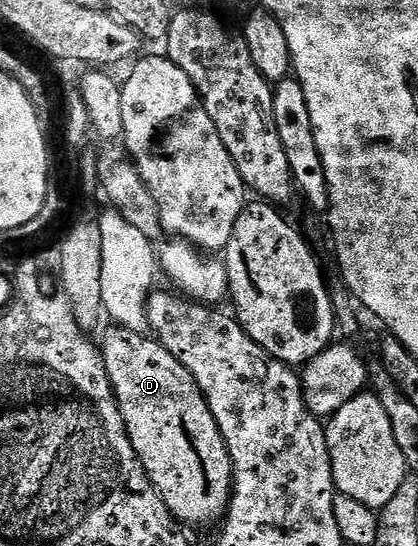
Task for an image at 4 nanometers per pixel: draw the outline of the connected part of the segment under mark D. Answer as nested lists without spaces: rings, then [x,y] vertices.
[[[112,324],[109,327],[98,338],[98,349],[104,361],[106,376],[110,376],[112,391],[122,412],[130,444],[152,481],[152,486],[160,493],[177,523],[185,527],[215,527],[223,523],[228,513],[228,501],[232,498],[232,457],[214,420],[214,412],[210,412],[206,396],[198,388],[194,376],[190,376],[182,363],[174,360],[174,356],[170,356],[170,352],[166,352],[164,345],[157,342],[155,337],[127,330],[125,326]]]

